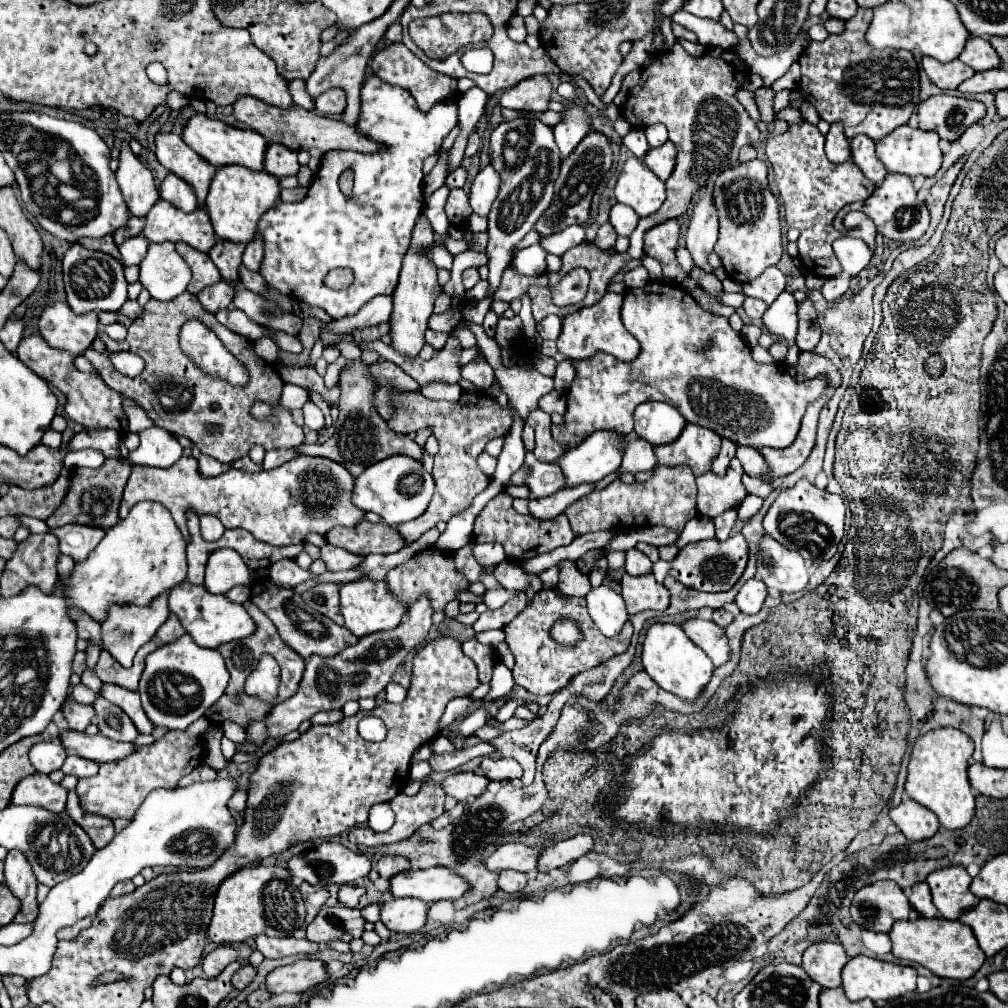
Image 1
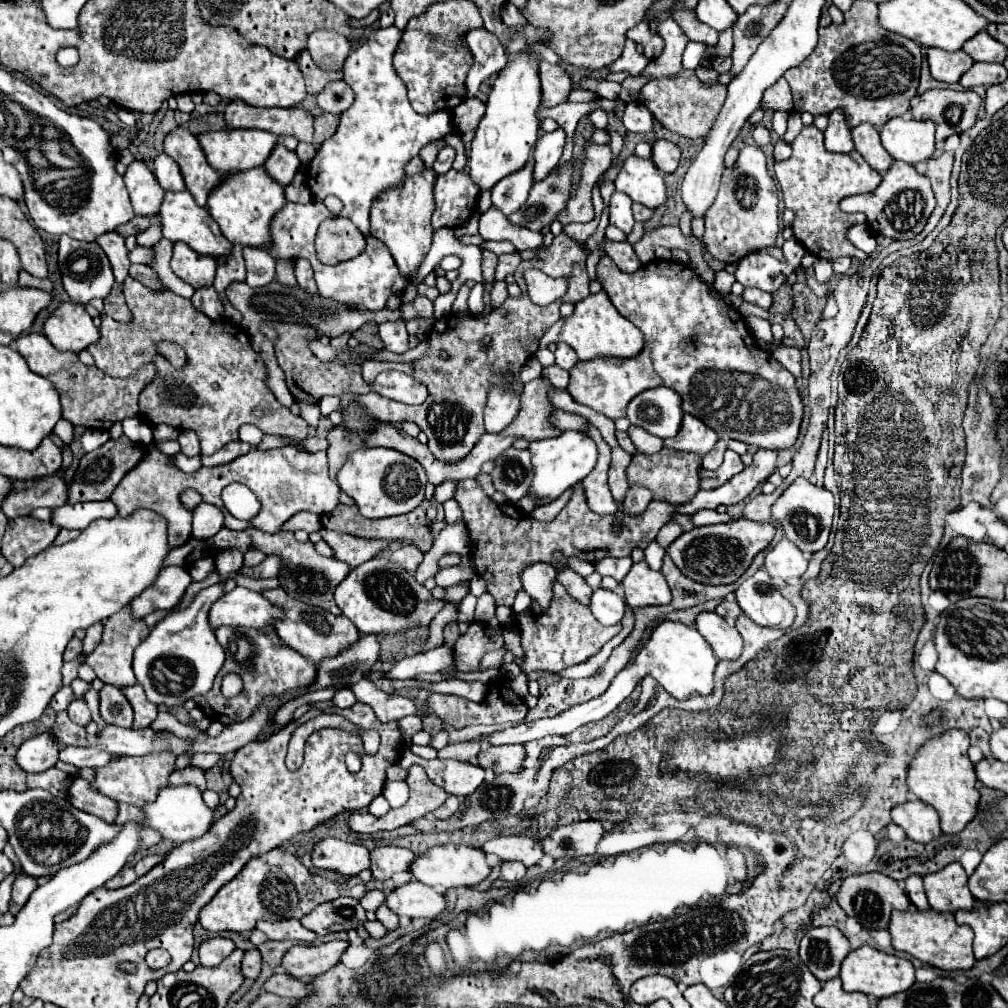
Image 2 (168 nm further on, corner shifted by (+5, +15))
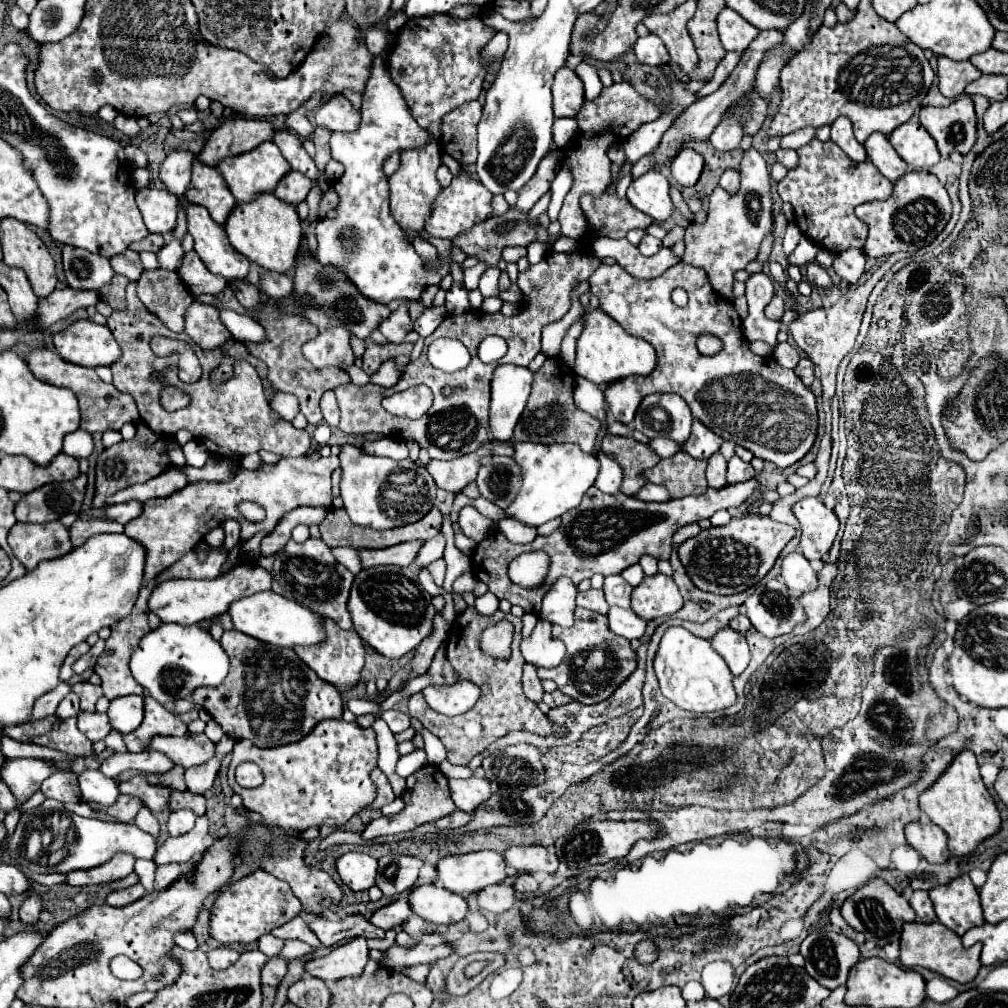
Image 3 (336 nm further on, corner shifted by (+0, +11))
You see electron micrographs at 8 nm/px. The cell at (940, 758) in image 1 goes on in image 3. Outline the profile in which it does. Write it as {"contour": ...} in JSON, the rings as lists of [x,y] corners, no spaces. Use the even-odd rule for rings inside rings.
{"contour":[[[969,749],[961,751],[955,757],[953,765],[949,765],[949,769],[939,777],[939,781],[935,781],[935,785],[919,797],[919,805],[927,819],[945,831],[949,853],[957,857],[971,855],[979,847],[979,843],[1001,829],[999,809],[979,775],[975,753],[971,753]]]}

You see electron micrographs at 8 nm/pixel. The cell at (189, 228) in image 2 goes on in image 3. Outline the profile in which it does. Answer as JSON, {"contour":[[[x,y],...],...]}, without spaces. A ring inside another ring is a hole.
{"contour":[[[189,205],[185,209],[187,231],[193,235],[195,251],[203,259],[205,267],[215,275],[225,277],[227,281],[247,279],[251,261],[231,247],[225,229],[211,219],[207,209],[197,205]]]}

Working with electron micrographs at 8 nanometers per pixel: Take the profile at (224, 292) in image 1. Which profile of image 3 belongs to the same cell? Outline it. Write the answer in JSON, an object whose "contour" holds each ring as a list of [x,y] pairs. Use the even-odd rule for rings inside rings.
{"contour":[[[197,301],[185,311],[185,333],[203,351],[217,349],[231,339],[231,333],[219,321],[219,311],[213,305],[203,305]]]}

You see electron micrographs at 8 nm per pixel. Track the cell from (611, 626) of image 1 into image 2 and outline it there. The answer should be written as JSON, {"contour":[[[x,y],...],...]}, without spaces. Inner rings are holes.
{"contour":[[[598,587],[590,599],[590,611],[602,625],[608,627],[608,625],[616,625],[624,617],[626,603],[616,591]]]}

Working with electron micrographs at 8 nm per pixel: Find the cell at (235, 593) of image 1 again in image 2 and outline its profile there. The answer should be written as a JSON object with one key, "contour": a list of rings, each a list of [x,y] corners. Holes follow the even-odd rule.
{"contour":[[[236,549],[220,551],[216,557],[216,571],[220,575],[220,583],[202,589],[188,609],[166,615],[136,647],[132,667],[150,703],[178,707],[196,695],[206,695],[212,689],[214,677],[224,663],[224,649],[218,645],[214,631],[210,629],[208,609],[216,599],[224,595],[224,583],[228,581],[228,575],[238,571],[240,567],[242,553],[238,553]]]}

